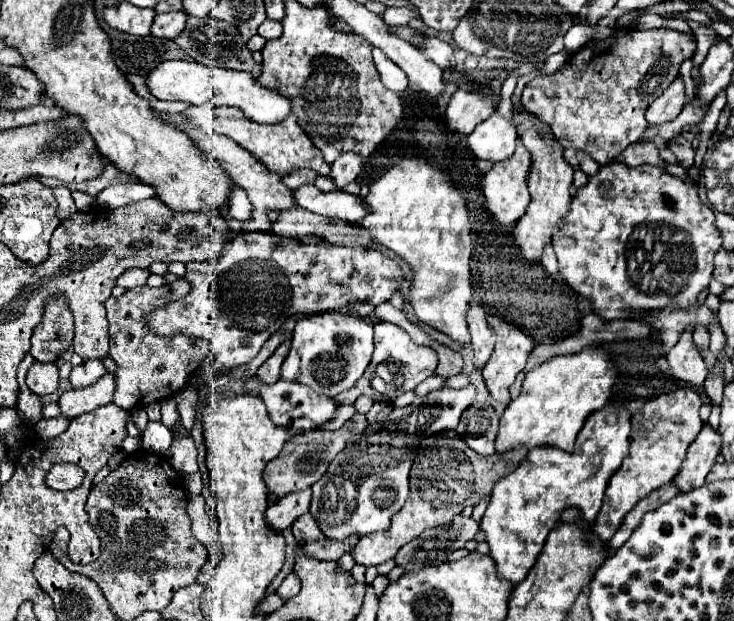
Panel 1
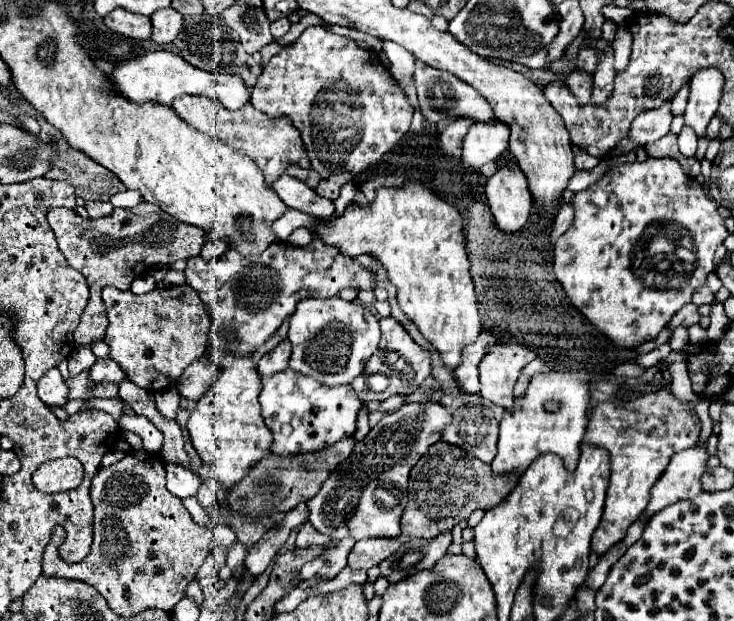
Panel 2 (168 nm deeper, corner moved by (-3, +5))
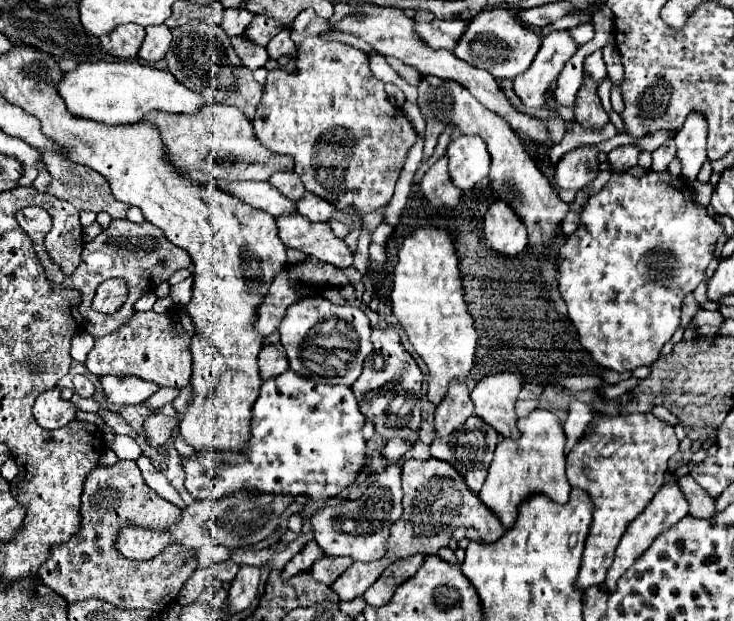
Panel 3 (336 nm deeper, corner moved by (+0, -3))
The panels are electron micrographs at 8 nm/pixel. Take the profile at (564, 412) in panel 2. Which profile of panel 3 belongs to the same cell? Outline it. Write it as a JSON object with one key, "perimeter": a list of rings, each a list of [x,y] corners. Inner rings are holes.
{"perimeter":[[[535,410],[529,416],[517,420],[521,436],[517,440],[501,440],[497,444],[489,476],[479,492],[479,500],[501,520],[503,528],[509,530],[517,520],[517,510],[521,502],[535,494],[543,494],[553,502],[567,504],[569,500],[569,482],[565,476],[565,432],[553,412]]]}

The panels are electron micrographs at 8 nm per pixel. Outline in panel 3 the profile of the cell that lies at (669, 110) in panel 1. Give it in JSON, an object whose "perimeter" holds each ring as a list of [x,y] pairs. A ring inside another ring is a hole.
{"perimeter":[[[621,146],[621,148],[615,148],[607,154],[607,162],[611,166],[611,172],[627,172],[629,168],[637,166],[637,156],[639,156],[639,148],[635,146]]]}

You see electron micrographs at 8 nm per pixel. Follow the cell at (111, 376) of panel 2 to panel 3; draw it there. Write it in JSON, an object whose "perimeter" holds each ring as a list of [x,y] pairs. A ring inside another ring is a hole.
{"perimeter":[[[103,376],[101,386],[109,402],[127,404],[127,406],[141,404],[159,390],[155,382],[141,378],[117,378],[117,376]]]}

